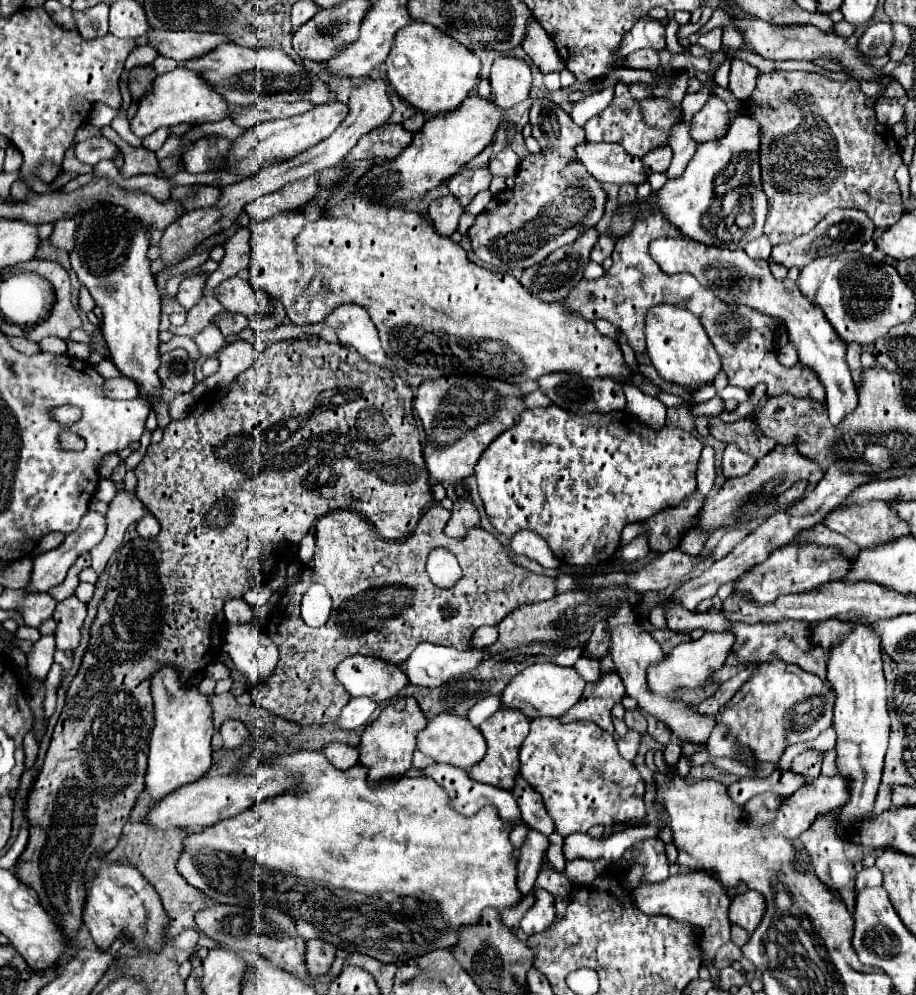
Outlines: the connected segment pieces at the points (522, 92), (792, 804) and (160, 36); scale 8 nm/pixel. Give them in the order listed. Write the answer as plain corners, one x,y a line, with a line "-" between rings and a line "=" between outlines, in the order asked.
498,57
490,71
492,95
502,105
502,109
510,109
522,103
528,97
532,83
530,65
518,57
=
836,773
832,777
820,775
814,779
814,785
806,785
798,789
794,795
790,795
782,807
780,807
780,833
788,837
790,841
796,841
804,829
810,827
810,821
818,817
818,813
836,813
850,801
850,783
842,773
=
150,29
148,41
158,49
160,55
172,57
178,63
204,57
218,49
218,45
230,43
232,39
222,33
196,33
196,31
160,31

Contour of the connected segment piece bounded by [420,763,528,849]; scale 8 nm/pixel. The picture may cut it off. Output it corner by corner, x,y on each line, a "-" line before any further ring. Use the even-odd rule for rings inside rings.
434,763
430,767
424,767
420,769
424,773
424,777
430,777
434,779
448,795
450,799
450,807
454,807
454,811
462,813
462,815
474,815
478,809
482,809
484,805
496,805
498,811
500,811
500,817
508,823
514,823
514,829
512,829
512,835
510,835
510,841
516,849
522,847
524,839
526,839
526,833
528,833
528,827
520,821
520,811
518,811
518,805
512,797
510,791
506,789
498,789
498,787
492,787
492,785
486,785
486,783
480,783
480,781
474,781
472,777
468,777
468,773
464,769
458,769
458,767
452,767
452,765
442,765
442,763

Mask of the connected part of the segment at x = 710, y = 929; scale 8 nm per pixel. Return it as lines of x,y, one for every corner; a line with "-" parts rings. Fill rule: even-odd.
684,871
670,875
664,883
648,883
640,885
636,889
636,901
640,909
646,915
670,915
678,921
686,921
690,925
700,925
704,929
704,937
700,943
702,951
702,965
706,969
714,967
714,955
716,951
730,941
730,923
728,923
728,907
730,907
730,895
728,891
714,881
714,877
708,877
706,871

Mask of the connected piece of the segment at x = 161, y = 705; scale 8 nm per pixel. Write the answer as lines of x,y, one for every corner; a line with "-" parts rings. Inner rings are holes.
162,667
152,677
154,697
154,727
150,735
150,753
146,769
146,793
150,797
150,809
162,801
162,797
178,791
182,785
198,781
212,765
210,739
214,735
208,697
196,687
182,685
178,673
172,667

